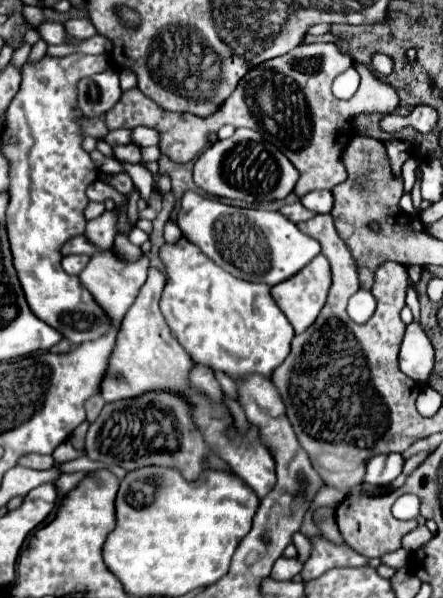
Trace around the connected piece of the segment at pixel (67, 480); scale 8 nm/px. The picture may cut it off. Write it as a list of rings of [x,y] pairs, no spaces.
[[[63,473],[63,475],[55,481],[55,487],[57,487],[59,497],[61,497],[63,493],[71,491],[71,489],[73,489],[73,485],[75,485],[75,483],[79,483],[83,477],[85,477],[85,473]]]

